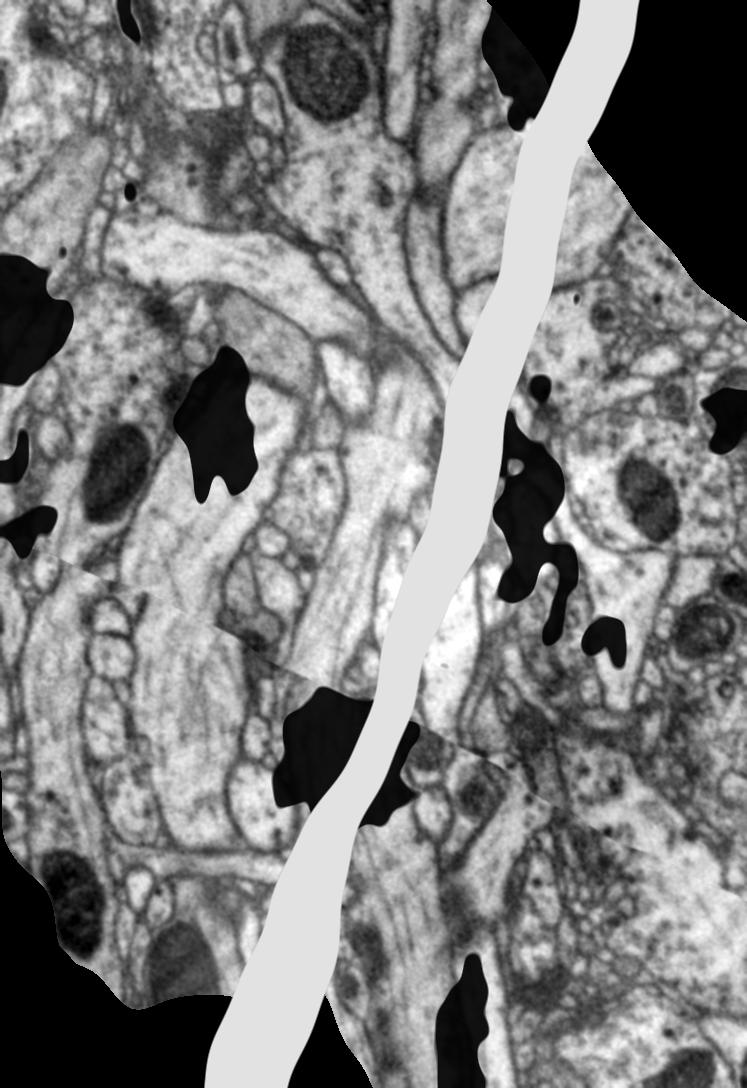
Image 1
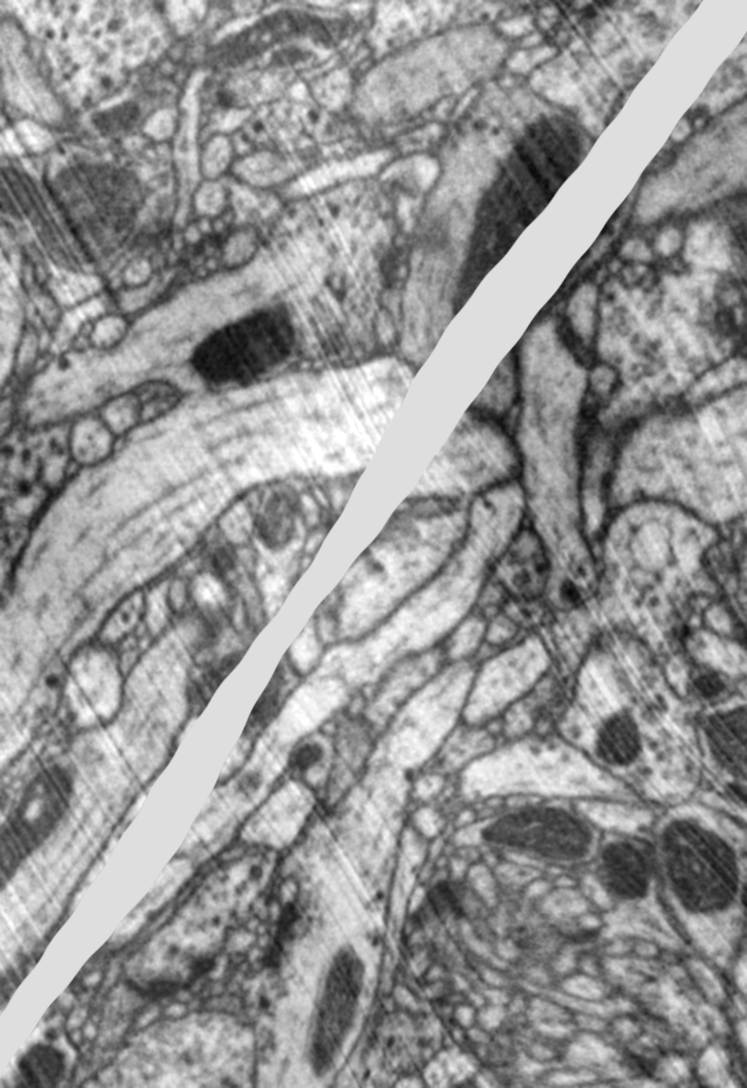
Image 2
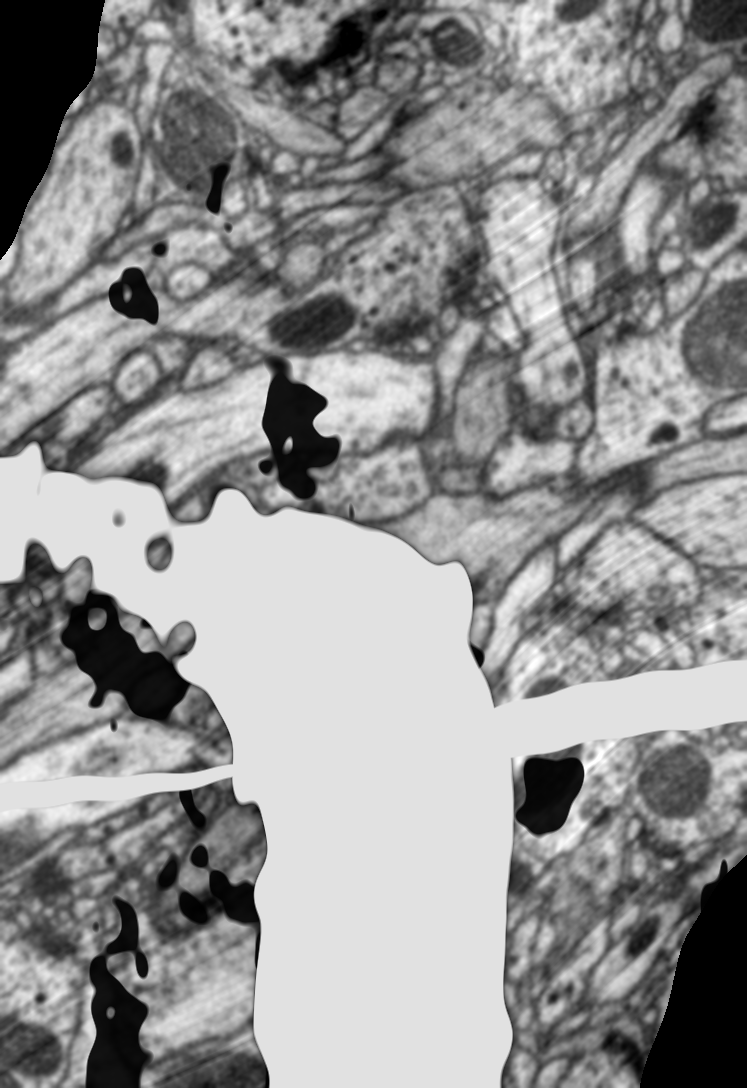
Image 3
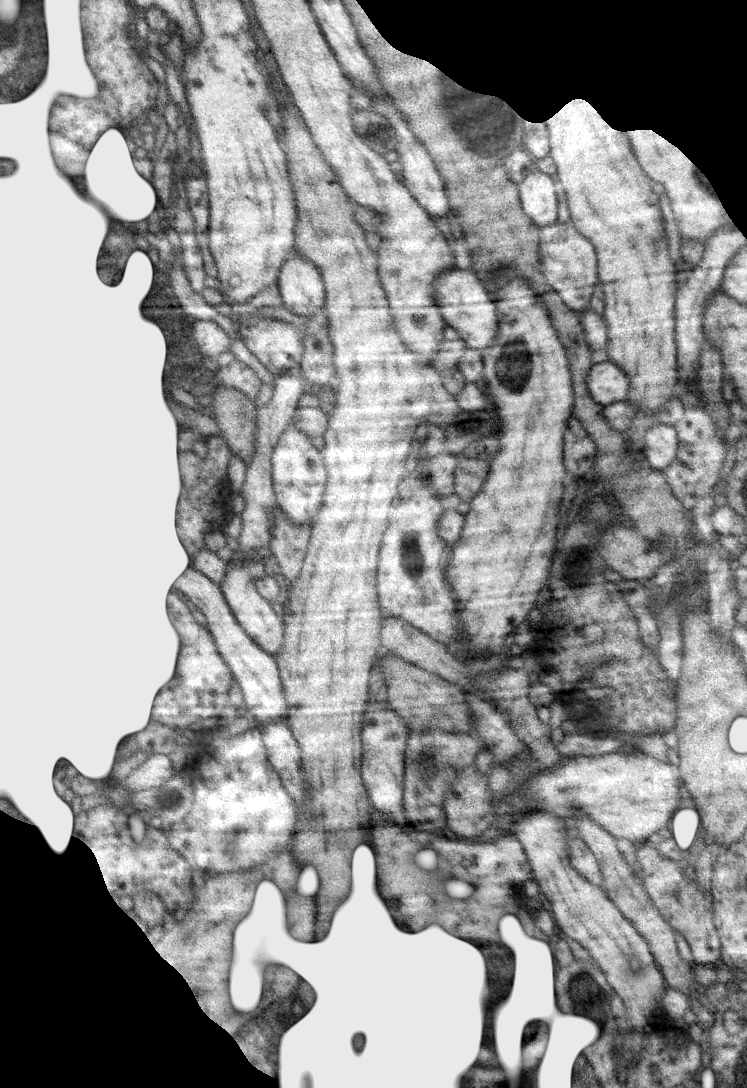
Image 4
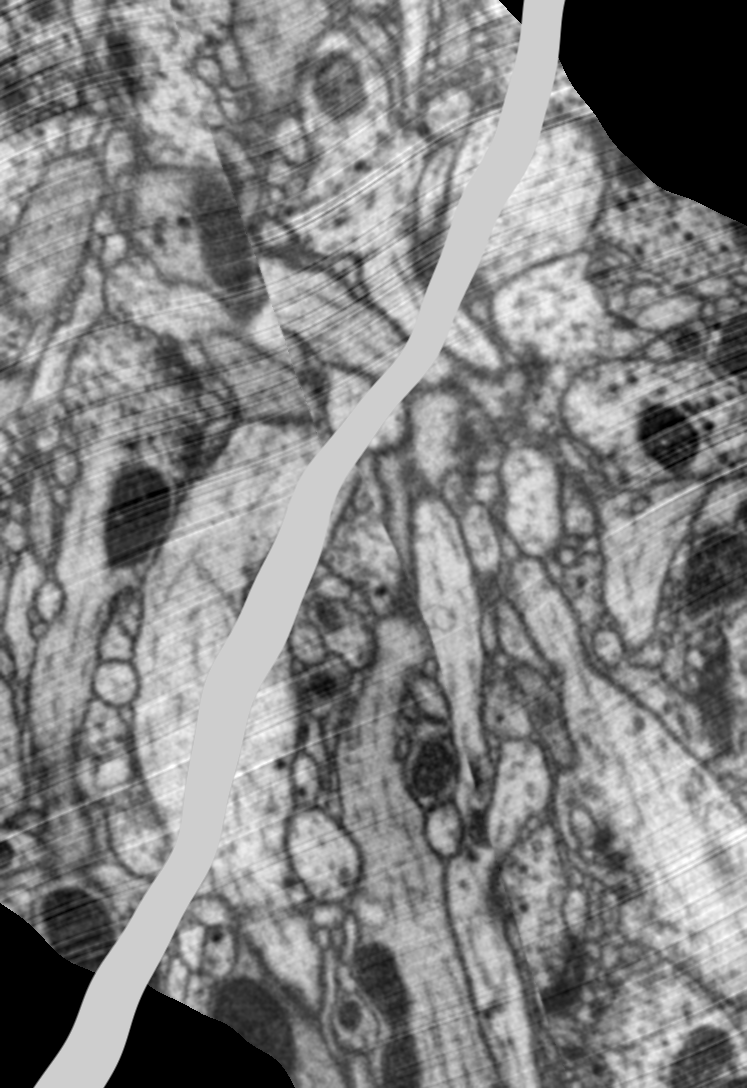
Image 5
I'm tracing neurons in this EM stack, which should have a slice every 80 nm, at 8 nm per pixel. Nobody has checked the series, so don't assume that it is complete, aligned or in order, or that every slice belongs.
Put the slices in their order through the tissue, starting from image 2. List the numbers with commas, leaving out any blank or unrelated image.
2, 5, 1, 3, 4

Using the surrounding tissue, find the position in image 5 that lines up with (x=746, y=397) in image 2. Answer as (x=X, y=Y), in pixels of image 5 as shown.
(x=467, y=152)

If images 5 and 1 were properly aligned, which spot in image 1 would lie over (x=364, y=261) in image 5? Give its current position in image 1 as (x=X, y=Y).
(x=354, y=258)

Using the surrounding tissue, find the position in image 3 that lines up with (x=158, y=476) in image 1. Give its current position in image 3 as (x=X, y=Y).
(x=328, y=358)

